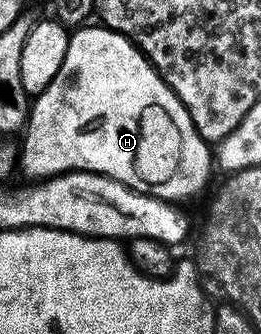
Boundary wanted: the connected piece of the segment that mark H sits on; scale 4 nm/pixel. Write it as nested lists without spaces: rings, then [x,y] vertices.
[[[86,24],[70,33],[67,56],[63,56],[63,68],[59,68],[55,80],[47,84],[45,91],[32,99],[27,125],[23,130],[25,143],[20,143],[19,146],[20,173],[25,173],[29,177],[26,179],[29,180],[44,180],[54,178],[57,174],[68,174],[71,170],[88,170],[90,174],[102,174],[119,180],[124,186],[130,186],[132,190],[138,190],[141,194],[149,194],[155,200],[174,204],[180,203],[180,198],[189,198],[192,194],[199,193],[208,184],[209,173],[215,170],[215,158],[211,153],[210,143],[199,136],[187,108],[177,99],[173,89],[159,77],[157,69],[150,64],[149,59],[119,32],[109,29],[104,24],[93,25]]]

